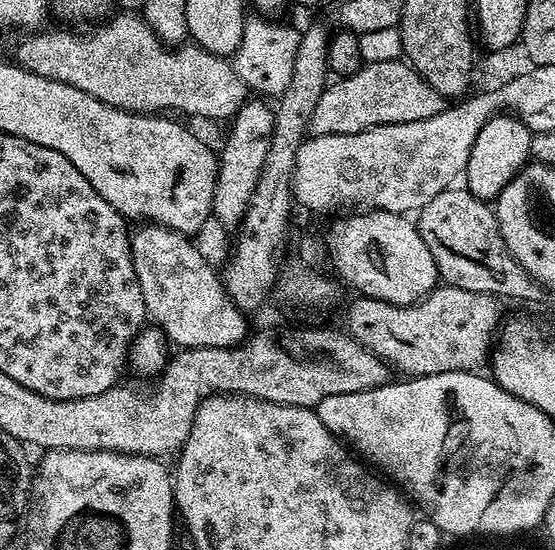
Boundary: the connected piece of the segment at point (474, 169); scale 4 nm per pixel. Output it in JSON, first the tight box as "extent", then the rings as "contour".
{"extent":[464,114,532,202],"contour":[[[499,114],[493,116],[488,122],[484,122],[480,134],[476,134],[476,142],[472,142],[472,154],[468,154],[468,166],[464,173],[464,184],[469,192],[478,200],[490,202],[497,198],[504,190],[504,186],[508,186],[508,182],[512,182],[512,178],[517,176],[531,159],[530,139],[532,133],[530,128],[523,120],[519,120],[517,115],[506,115],[510,116]]]}

